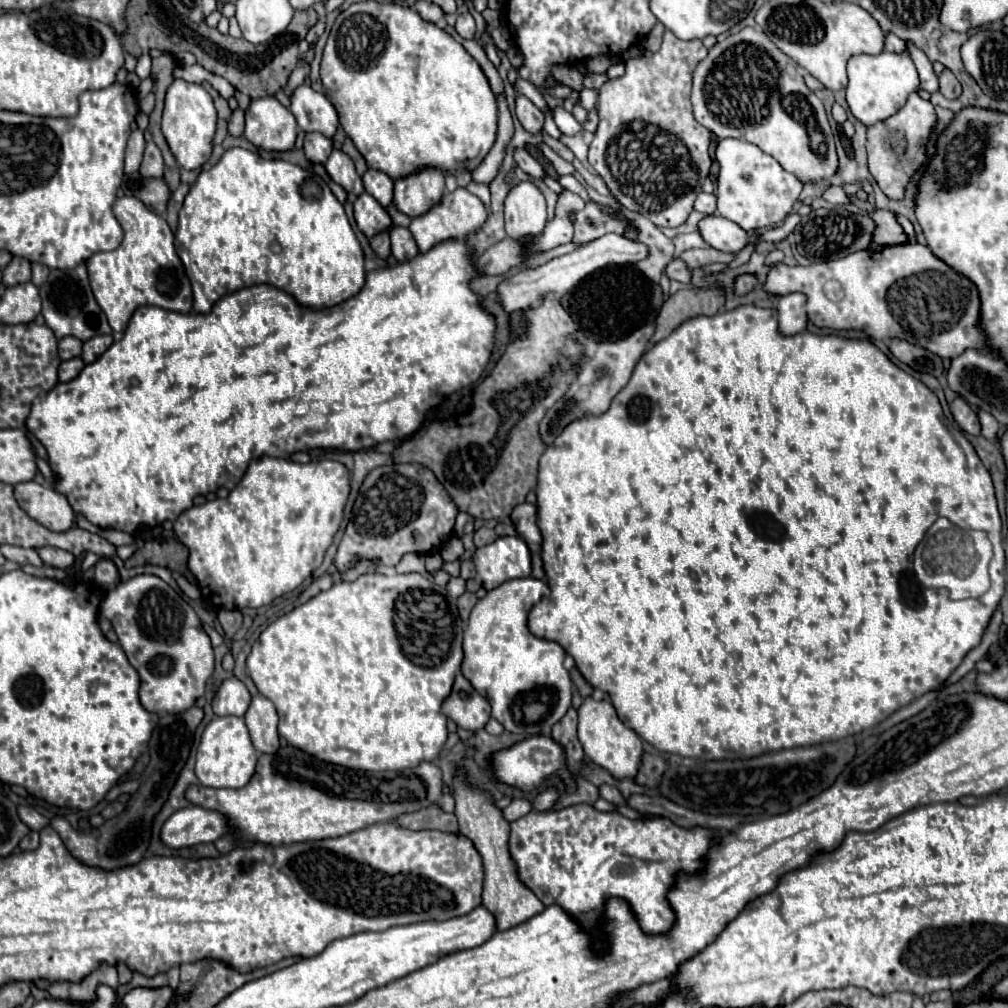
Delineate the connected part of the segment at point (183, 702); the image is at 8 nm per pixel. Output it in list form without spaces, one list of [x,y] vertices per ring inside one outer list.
[[[155,575],[131,577],[105,595],[101,615],[113,623],[129,663],[141,677],[139,699],[147,711],[187,711],[195,705],[213,673],[213,647],[199,617],[175,589]]]

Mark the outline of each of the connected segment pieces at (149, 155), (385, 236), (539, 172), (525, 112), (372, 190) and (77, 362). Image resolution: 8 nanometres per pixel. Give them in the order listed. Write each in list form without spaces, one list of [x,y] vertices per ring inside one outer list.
[[[149,141],[147,147],[145,147],[145,157],[143,157],[143,163],[141,163],[141,175],[145,177],[163,177],[163,155],[161,155],[161,149]]]
[[[381,231],[375,237],[371,237],[371,247],[373,251],[381,257],[387,259],[391,255],[391,245],[389,245],[389,231]]]
[[[515,149],[515,153],[513,153],[513,159],[517,161],[517,165],[527,173],[527,175],[531,175],[533,179],[541,179],[543,177],[543,167],[525,151],[525,149]]]
[[[517,95],[517,99],[515,99],[515,113],[517,113],[517,119],[521,121],[521,125],[529,133],[539,133],[543,129],[543,113],[525,95]]]
[[[367,169],[363,175],[363,185],[369,195],[373,195],[383,207],[387,207],[393,201],[393,179],[377,169]]]
[[[79,357],[77,359],[69,359],[69,361],[63,361],[61,367],[59,367],[59,381],[61,383],[67,383],[67,381],[75,379],[81,373],[83,367],[85,367],[85,363]]]

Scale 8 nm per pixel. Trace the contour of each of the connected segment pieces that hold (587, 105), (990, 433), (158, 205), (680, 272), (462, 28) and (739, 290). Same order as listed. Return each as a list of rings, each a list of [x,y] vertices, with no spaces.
[[[583,88],[579,96],[581,106],[587,111],[593,109],[598,103],[598,93],[595,90]]]
[[[979,409],[979,423],[981,423],[981,435],[983,437],[987,437],[987,439],[995,439],[997,437],[997,431],[999,431],[999,423],[997,423],[997,419],[993,419],[993,415],[987,411],[983,411],[983,409]]]
[[[129,175],[125,179],[125,193],[139,197],[147,207],[151,207],[159,215],[165,213],[167,201],[171,197],[171,191],[163,179],[145,179],[139,175]]]
[[[673,259],[669,265],[667,265],[667,275],[671,277],[671,279],[677,279],[677,281],[681,281],[681,283],[685,283],[685,285],[689,285],[691,283],[691,269],[687,267],[687,263],[683,261],[683,259]]]
[[[461,13],[457,17],[457,25],[455,31],[463,37],[463,39],[475,39],[475,19],[471,13]]]
[[[741,275],[741,277],[735,281],[735,293],[737,293],[737,295],[745,295],[745,293],[749,293],[755,285],[757,285],[757,279],[755,279],[753,275]]]

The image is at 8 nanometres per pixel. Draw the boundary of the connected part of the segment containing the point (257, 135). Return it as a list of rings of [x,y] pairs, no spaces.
[[[275,97],[253,99],[245,111],[245,139],[267,151],[293,149],[297,121]]]

